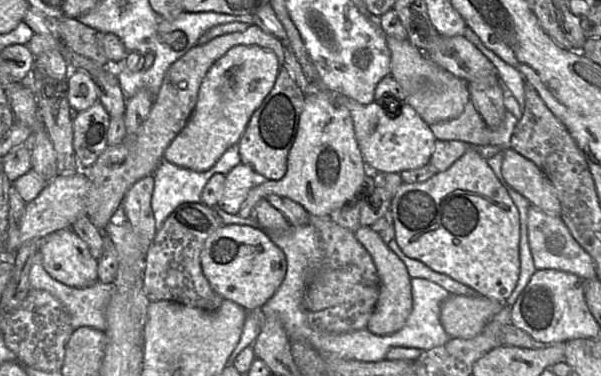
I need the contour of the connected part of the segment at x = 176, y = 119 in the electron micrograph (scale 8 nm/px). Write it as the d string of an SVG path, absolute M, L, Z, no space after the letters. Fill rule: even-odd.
M253 24L244 32L225 34L191 48L167 70L161 88L154 98L149 115L137 133L127 136L117 145L106 146L99 158L87 170L93 182L97 199L94 213L90 216L93 225L103 231L115 213L121 213L125 193L139 179L153 175L164 160L164 153L174 138L181 132L197 103L203 79L212 65L237 45L257 45L272 50L281 66L284 66L282 42Z

